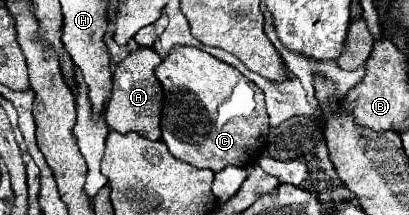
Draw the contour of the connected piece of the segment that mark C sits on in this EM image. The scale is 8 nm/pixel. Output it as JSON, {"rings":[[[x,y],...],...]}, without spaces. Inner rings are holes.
{"rings":[[[177,47],[173,49],[163,63],[155,69],[157,79],[163,85],[163,113],[161,113],[161,133],[163,143],[169,147],[169,153],[193,167],[199,169],[211,169],[221,171],[227,165],[239,165],[239,167],[251,167],[251,163],[257,161],[261,151],[267,145],[267,131],[269,131],[269,119],[265,111],[265,99],[263,91],[251,83],[247,77],[243,77],[235,67],[211,57],[209,53],[203,53],[195,47]],[[229,101],[229,113],[221,111],[219,107]]]}

